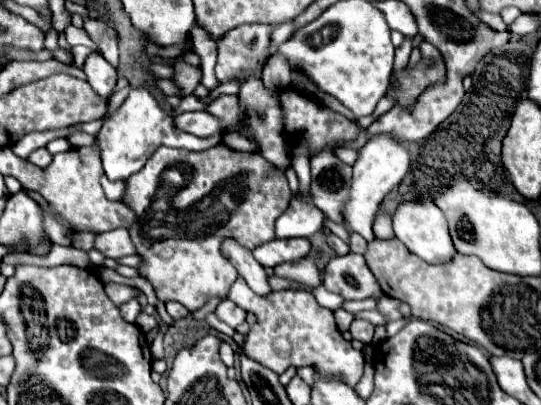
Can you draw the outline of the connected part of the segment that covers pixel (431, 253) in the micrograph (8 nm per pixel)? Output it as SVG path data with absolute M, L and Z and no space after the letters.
M428 199L424 201L408 201L398 207L398 211L392 217L394 233L396 237L420 259L424 259L430 265L442 265L444 261L452 261L456 257L456 247L452 245L452 237L448 233L448 221L444 213Z

